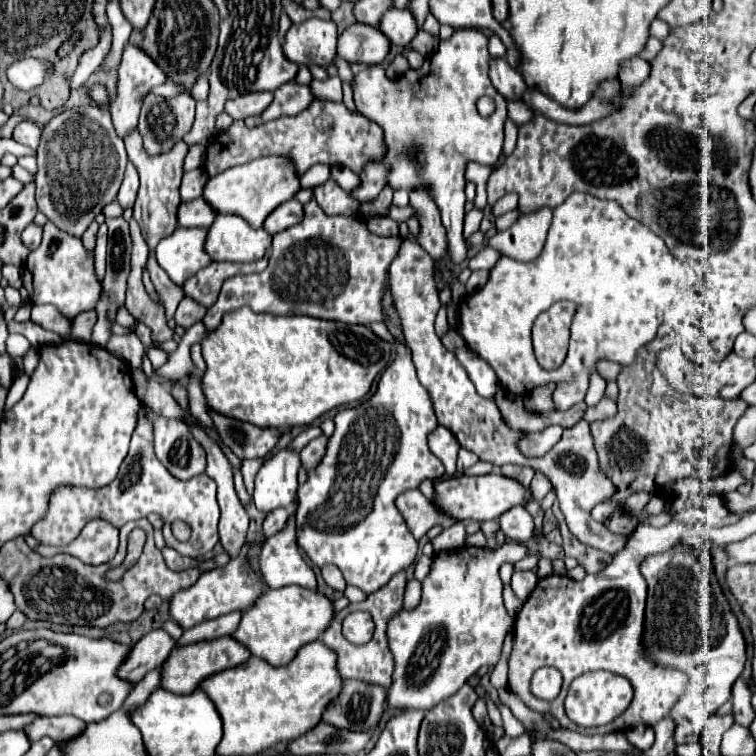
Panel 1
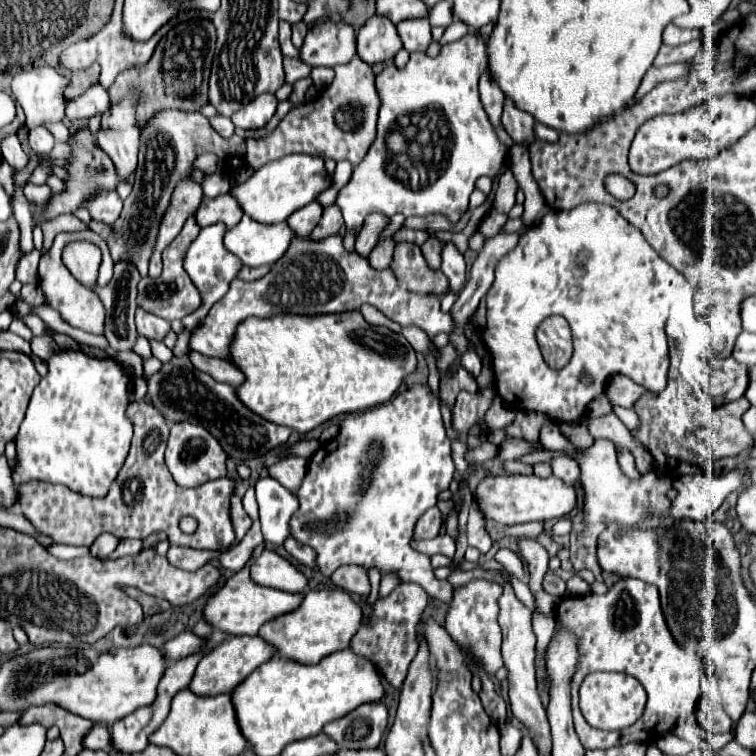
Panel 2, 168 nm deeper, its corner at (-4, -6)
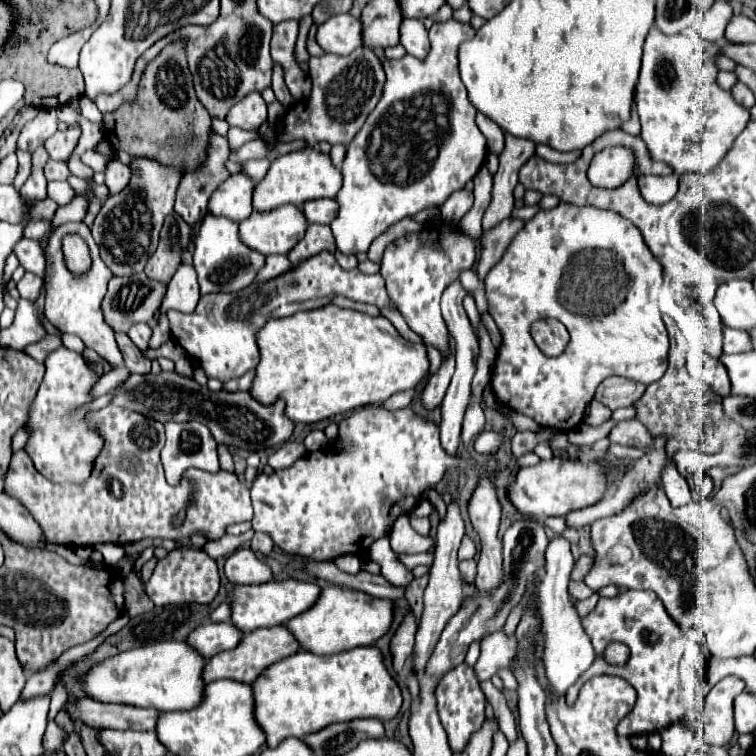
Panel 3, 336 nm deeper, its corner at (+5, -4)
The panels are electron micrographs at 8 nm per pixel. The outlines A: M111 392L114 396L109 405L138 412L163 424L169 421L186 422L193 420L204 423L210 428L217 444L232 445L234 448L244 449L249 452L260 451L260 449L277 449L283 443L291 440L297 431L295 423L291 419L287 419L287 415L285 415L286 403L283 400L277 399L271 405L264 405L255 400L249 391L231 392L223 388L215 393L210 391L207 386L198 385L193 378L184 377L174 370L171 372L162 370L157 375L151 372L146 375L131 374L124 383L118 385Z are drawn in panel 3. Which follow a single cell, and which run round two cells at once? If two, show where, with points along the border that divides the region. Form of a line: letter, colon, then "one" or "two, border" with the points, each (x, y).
A: one

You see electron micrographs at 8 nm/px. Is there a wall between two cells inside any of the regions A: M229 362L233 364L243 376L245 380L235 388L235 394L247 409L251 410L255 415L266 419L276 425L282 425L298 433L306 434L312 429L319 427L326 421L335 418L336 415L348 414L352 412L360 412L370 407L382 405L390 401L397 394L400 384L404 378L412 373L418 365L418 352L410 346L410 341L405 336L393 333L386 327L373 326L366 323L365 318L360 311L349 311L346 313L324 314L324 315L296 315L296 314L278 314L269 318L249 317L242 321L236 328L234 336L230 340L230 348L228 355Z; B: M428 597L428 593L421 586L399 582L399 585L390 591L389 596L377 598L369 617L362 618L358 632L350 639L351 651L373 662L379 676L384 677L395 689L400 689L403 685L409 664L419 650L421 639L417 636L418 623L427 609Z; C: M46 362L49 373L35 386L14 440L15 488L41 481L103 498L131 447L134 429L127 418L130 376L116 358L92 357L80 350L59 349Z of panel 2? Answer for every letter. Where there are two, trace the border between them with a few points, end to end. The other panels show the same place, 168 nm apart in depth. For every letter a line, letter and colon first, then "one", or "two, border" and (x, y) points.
A: one
B: one
C: one

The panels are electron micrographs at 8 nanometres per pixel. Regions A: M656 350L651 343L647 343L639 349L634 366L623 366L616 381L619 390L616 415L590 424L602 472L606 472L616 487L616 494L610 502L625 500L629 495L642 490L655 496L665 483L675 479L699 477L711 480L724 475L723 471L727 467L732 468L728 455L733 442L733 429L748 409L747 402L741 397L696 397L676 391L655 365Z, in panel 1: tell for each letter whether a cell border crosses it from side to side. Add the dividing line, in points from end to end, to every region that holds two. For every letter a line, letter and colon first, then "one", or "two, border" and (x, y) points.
A: one

